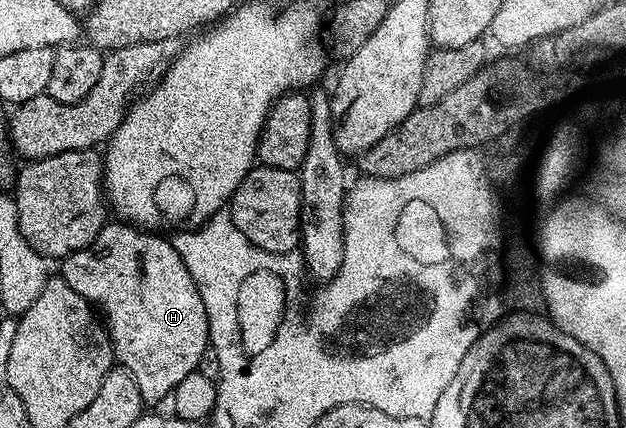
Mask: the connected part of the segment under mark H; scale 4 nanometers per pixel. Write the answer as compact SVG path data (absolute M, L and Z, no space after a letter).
M129 223L114 224L118 225L103 225L92 244L65 257L60 275L76 295L89 301L104 318L117 364L136 379L143 402L154 407L157 401L166 401L177 384L202 365L202 356L205 353L207 356L210 343L208 315L204 311L204 299L200 299L200 291L192 283L192 275L188 275L188 267L184 267L184 259L180 259L173 240L165 241L157 237L157 232L143 231Z

